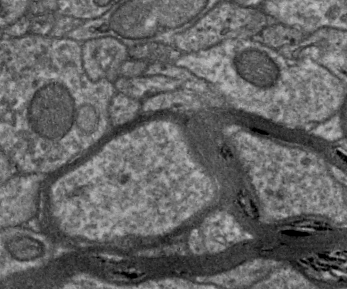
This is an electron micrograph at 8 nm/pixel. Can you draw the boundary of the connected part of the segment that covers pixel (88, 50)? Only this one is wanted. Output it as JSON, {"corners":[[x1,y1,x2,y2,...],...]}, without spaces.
{"corners":[[101,37,84,41,81,43,81,49,83,68,92,81,105,78,114,82,119,77,121,64,129,58,128,48,113,37]]}

